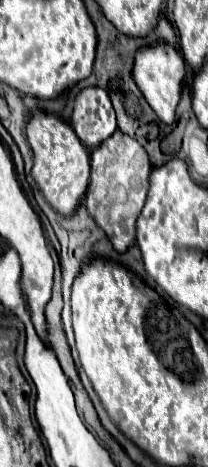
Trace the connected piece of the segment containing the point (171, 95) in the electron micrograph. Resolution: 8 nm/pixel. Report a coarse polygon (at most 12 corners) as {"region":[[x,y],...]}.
{"region":[[168,43],[136,53],[134,81],[174,123],[186,63]]}

